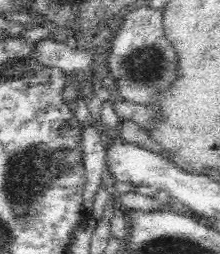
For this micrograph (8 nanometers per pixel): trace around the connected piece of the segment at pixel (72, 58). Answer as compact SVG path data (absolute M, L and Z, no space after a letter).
M53 37L37 41L35 45L38 45L38 52L35 53L35 57L38 57L43 65L57 66L66 73L70 73L70 71L82 71L83 73L89 69L95 55L91 50L85 51L81 48L74 48L72 43L58 43Z

